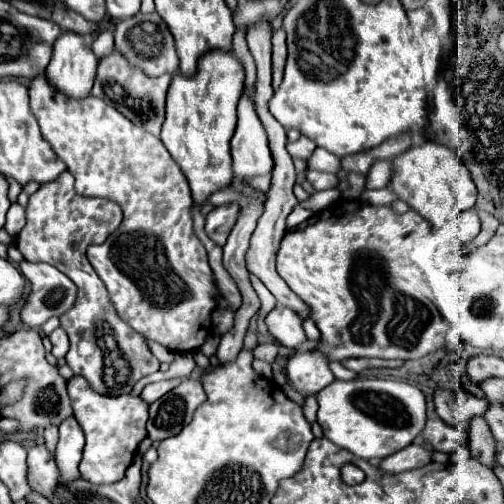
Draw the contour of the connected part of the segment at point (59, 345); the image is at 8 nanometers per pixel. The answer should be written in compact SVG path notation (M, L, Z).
M57 327L57 329L49 335L49 339L51 339L51 343L53 343L53 355L55 355L57 359L65 357L67 351L69 351L69 339L67 339L67 333L65 333L61 327Z

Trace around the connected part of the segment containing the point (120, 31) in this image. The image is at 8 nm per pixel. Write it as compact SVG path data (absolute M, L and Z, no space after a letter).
M137 13L131 19L125 19L117 23L115 27L115 49L137 69L141 69L149 77L159 77L159 75L175 75L179 71L179 57L175 53L173 45L173 35L169 33L165 21L157 15L143 15Z

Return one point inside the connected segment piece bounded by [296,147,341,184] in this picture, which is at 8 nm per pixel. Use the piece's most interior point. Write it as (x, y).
(321, 160)

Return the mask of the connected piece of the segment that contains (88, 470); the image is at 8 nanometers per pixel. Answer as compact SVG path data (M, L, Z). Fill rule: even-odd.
M73 375L67 381L67 391L71 397L73 415L77 417L85 433L85 449L79 463L81 477L89 479L91 483L115 483L131 465L139 443L147 437L145 423L149 403L145 403L145 399L141 399L139 395L131 393L117 397L101 395L81 375Z

